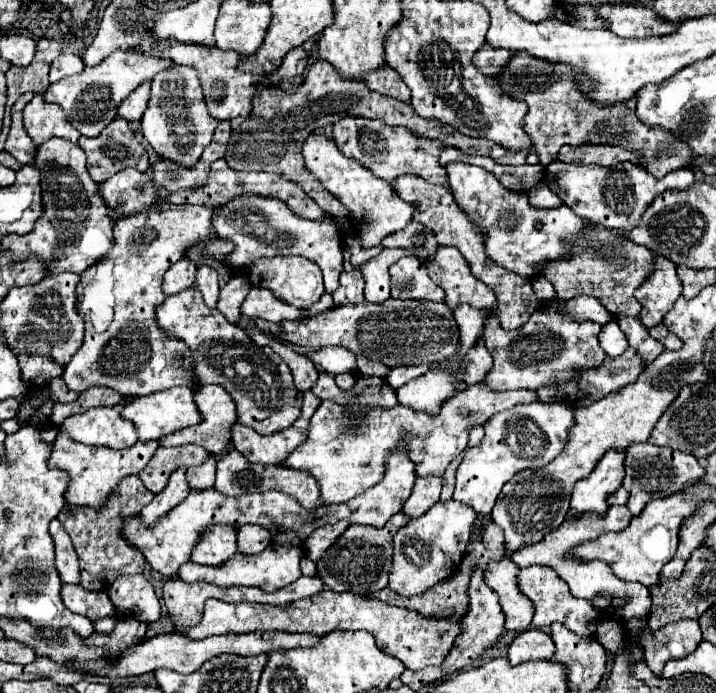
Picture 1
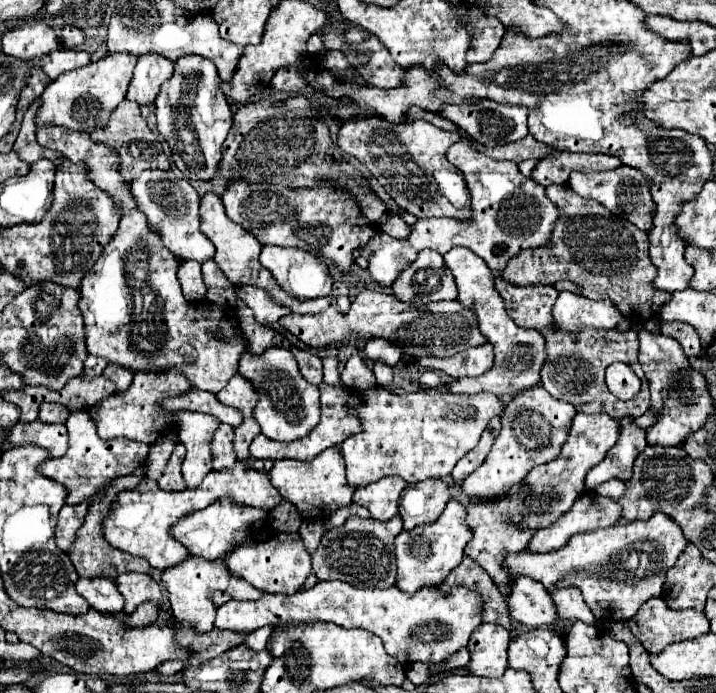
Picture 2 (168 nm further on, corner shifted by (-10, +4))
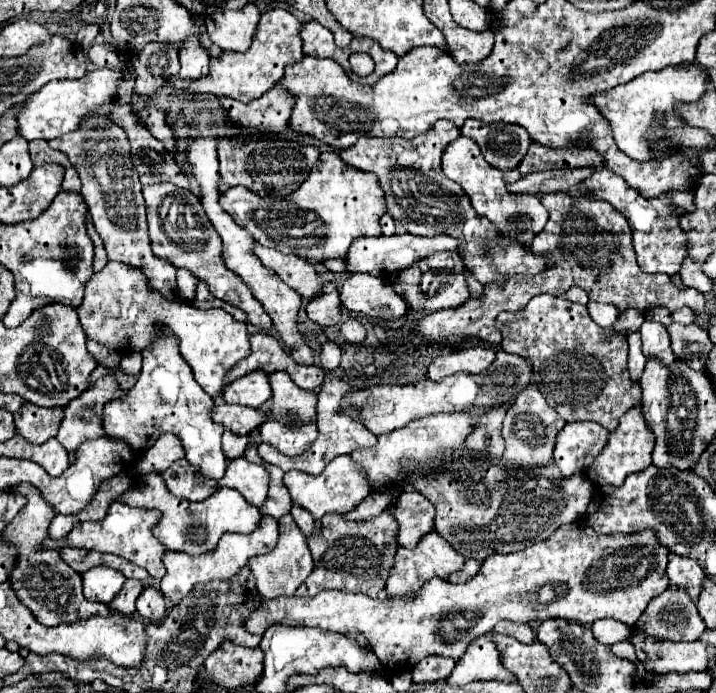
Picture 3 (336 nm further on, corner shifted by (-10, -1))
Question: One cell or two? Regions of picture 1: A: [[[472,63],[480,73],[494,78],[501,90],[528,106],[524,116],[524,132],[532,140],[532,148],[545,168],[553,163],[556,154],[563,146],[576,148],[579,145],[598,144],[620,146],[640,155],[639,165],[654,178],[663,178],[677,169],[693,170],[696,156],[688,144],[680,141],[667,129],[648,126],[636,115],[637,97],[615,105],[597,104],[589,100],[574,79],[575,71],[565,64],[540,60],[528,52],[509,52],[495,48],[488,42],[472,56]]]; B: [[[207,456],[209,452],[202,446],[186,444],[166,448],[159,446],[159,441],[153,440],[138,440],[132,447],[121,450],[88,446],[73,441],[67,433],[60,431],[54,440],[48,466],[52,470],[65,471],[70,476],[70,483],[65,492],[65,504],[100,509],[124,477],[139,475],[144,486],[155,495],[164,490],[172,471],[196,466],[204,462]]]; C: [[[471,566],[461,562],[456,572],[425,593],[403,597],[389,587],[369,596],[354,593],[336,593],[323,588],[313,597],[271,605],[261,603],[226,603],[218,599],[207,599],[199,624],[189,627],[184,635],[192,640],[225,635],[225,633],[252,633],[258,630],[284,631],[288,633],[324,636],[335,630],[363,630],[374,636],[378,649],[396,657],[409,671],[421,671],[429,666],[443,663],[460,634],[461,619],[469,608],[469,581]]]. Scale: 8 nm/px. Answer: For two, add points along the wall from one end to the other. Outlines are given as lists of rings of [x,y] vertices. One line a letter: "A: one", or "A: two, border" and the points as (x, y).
A: two, border (512, 52), (509, 61), (493, 77)
B: two, border (158, 445), (151, 459), (139, 474)
C: two, border (368, 596), (376, 596), (388, 604), (412, 608), (424, 616), (455, 619), (460, 622)

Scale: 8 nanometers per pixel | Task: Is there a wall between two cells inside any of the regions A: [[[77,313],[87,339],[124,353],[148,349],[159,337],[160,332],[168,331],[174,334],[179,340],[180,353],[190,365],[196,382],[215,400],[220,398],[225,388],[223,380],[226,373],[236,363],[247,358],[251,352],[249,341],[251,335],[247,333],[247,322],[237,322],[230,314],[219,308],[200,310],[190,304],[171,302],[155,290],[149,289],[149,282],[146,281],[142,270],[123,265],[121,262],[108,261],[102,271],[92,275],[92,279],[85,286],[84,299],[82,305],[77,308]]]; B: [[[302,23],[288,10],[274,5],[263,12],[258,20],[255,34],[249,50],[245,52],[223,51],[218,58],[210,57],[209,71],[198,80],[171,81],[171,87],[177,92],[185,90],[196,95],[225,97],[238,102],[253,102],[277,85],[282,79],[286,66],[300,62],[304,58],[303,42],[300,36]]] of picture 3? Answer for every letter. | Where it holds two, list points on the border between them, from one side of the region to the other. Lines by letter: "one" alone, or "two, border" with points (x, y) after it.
A: one
B: one

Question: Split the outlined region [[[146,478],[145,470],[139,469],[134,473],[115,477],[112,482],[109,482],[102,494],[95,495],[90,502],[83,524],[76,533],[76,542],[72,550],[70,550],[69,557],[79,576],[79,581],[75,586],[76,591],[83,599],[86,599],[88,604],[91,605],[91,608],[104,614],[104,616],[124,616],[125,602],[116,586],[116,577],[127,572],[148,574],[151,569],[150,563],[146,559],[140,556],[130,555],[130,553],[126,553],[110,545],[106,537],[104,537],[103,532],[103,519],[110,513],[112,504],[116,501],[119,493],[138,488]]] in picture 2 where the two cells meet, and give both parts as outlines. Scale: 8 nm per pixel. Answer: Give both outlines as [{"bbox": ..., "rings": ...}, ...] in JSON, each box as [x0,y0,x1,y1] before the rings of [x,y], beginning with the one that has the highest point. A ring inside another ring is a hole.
[{"bbox":[69,469,151,580],"rings":[[[139,469],[134,473],[129,473],[121,477],[115,477],[112,482],[109,482],[108,486],[106,486],[106,490],[103,490],[102,494],[97,494],[93,497],[86,512],[83,524],[76,533],[76,542],[74,543],[72,550],[70,550],[69,555],[79,578],[107,578],[115,580],[116,577],[122,575],[122,573],[149,573],[151,566],[146,559],[116,549],[116,547],[108,543],[103,532],[103,519],[110,513],[112,504],[116,501],[119,493],[138,488],[146,478],[144,469]]]},{"bbox":[76,578,125,616],"rings":[[[79,578],[76,591],[86,599],[91,608],[104,616],[124,616],[125,602],[119,593],[115,580],[107,578]]]}]

